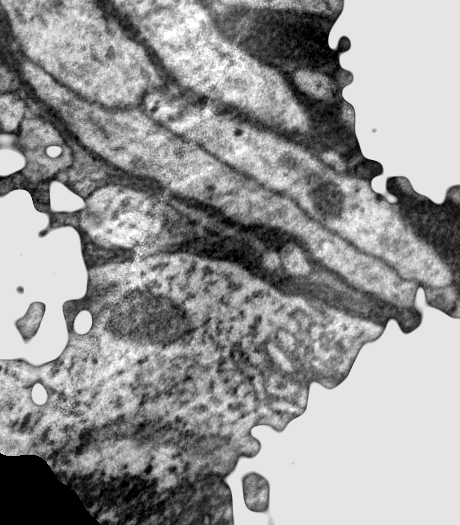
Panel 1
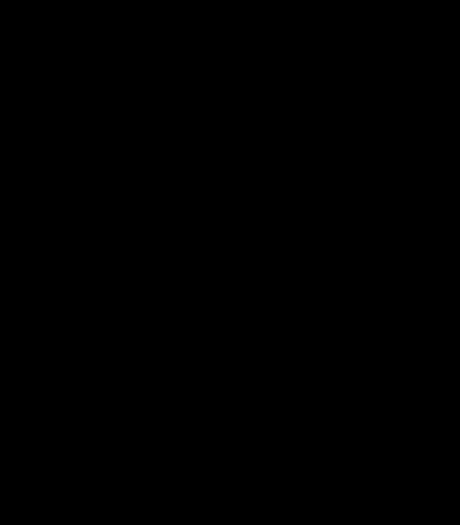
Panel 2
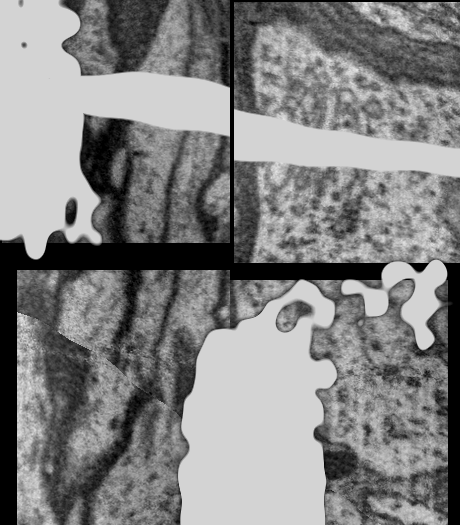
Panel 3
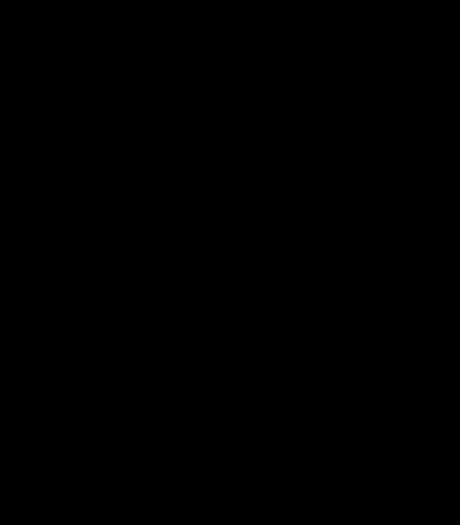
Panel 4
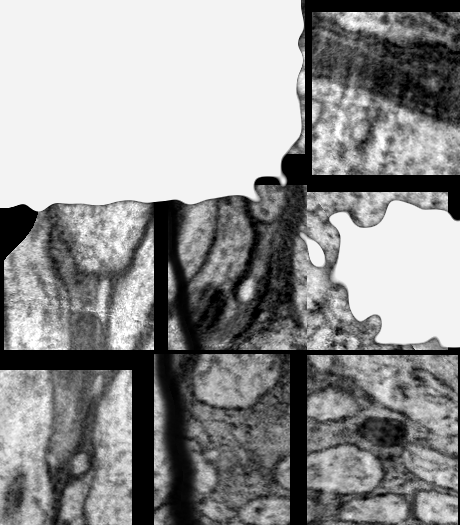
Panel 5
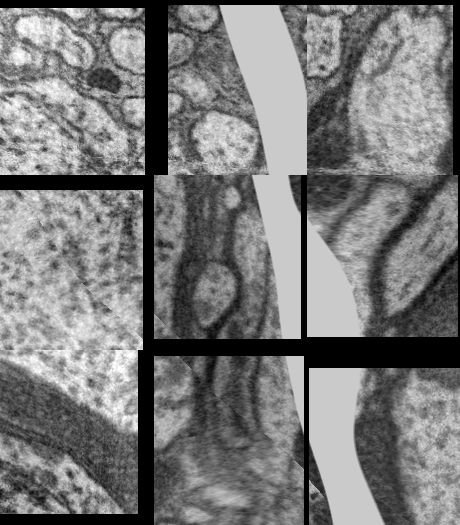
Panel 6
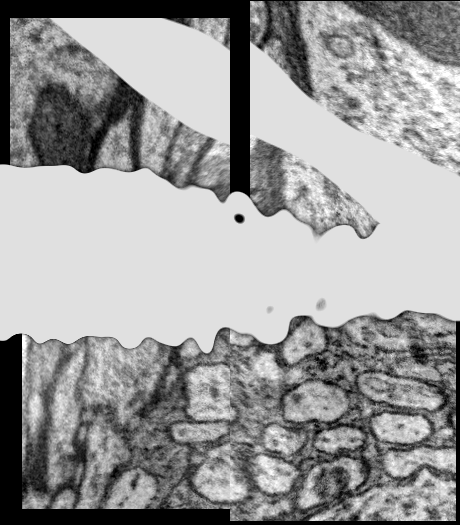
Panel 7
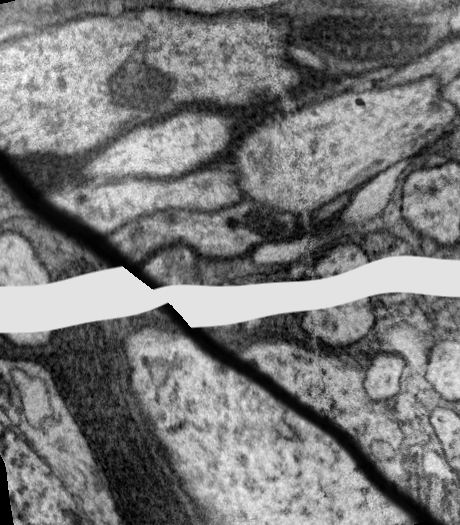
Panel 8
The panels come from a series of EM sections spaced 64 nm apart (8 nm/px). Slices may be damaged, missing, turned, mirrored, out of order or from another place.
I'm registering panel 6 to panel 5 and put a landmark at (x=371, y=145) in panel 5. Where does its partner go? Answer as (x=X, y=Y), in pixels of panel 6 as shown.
(x=80, y=363)

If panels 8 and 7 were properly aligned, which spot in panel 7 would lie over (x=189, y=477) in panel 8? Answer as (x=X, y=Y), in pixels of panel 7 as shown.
(x=440, y=79)

